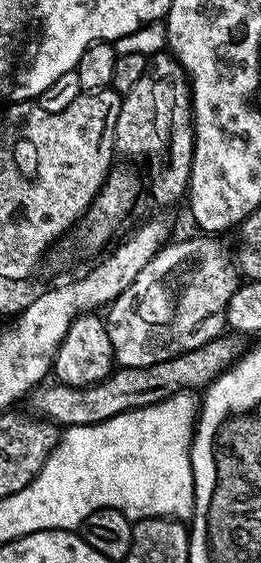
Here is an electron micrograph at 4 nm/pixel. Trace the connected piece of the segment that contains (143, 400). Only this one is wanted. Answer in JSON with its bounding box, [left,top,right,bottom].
[29,334,244,428]

